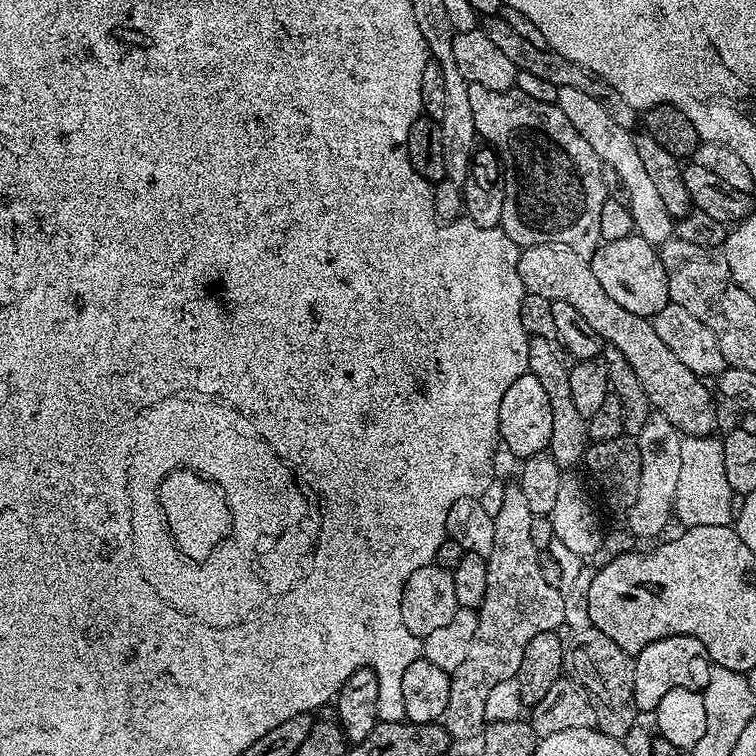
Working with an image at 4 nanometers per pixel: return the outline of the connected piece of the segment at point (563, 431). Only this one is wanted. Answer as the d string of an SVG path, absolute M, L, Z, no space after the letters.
M531 337L528 342L528 371L542 382L546 390L546 398L550 398L550 410L554 418L554 426L550 426L550 442L547 451L558 462L562 470L572 470L584 459L584 452L589 446L588 422L574 403L574 393L570 391L569 365L564 364L565 357L558 351L557 345L546 338Z

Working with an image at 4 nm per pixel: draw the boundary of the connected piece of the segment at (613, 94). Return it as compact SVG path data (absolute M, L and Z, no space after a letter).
M503 15L483 17L482 30L490 38L490 42L494 42L494 46L498 46L498 50L502 50L502 54L506 54L506 58L510 58L510 62L514 62L517 70L535 74L536 77L544 79L545 82L554 82L556 88L574 86L574 90L582 90L585 94L590 94L590 98L594 98L594 102L602 102L602 106L606 106L610 118L614 118L614 122L618 122L618 126L629 130L637 127L637 109L631 108L620 97L618 90L614 90L614 86L610 86L590 70L578 66L578 62L570 62L570 58L562 58L562 54L552 51L547 46L541 46L535 39L532 41L531 35L519 32L517 28L510 26L510 22L506 22Z

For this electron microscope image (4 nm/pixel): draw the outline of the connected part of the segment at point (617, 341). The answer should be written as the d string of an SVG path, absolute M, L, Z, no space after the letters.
M530 244L518 258L518 278L522 278L525 293L574 306L604 344L622 350L626 362L630 362L634 374L638 374L638 382L642 382L642 390L646 390L646 398L653 409L684 436L710 436L717 431L716 404L712 401L711 390L704 385L707 383L674 358L670 346L658 338L658 330L654 330L649 317L630 314L630 310L618 306L618 302L598 286L589 261L578 258L574 250L561 244Z

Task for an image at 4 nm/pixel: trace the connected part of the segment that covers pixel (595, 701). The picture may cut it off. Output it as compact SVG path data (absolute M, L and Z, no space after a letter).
M584 626L581 632L572 636L572 644L566 648L566 664L575 677L588 701L596 711L596 728L611 736L623 738L632 728L637 727L638 709L634 702L634 666L635 659L622 651L618 642L610 642L602 630Z

